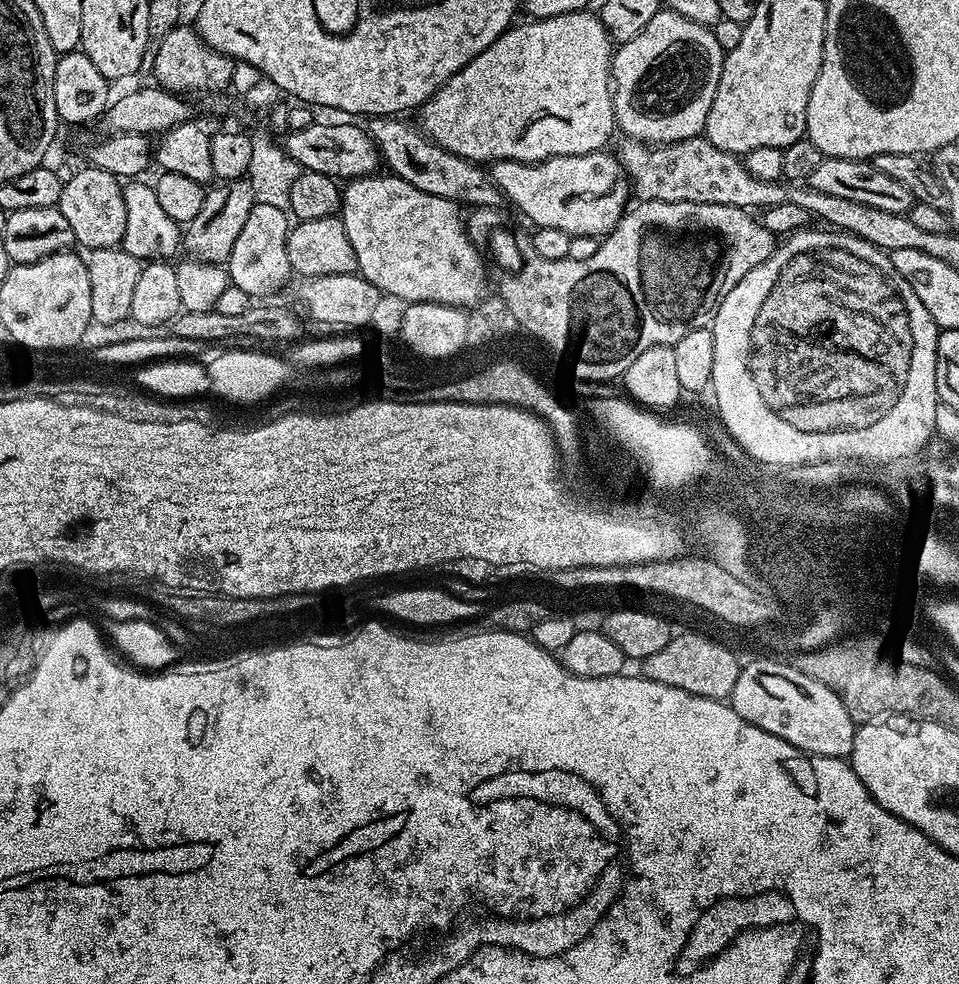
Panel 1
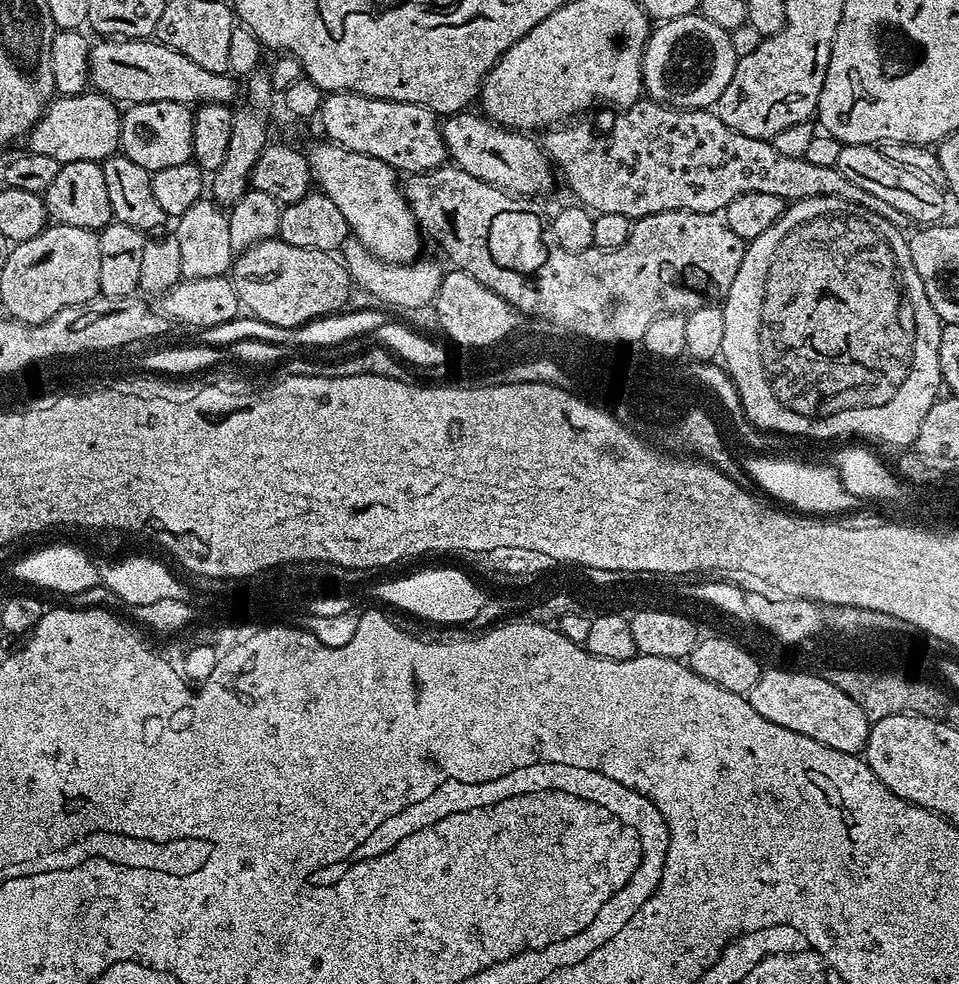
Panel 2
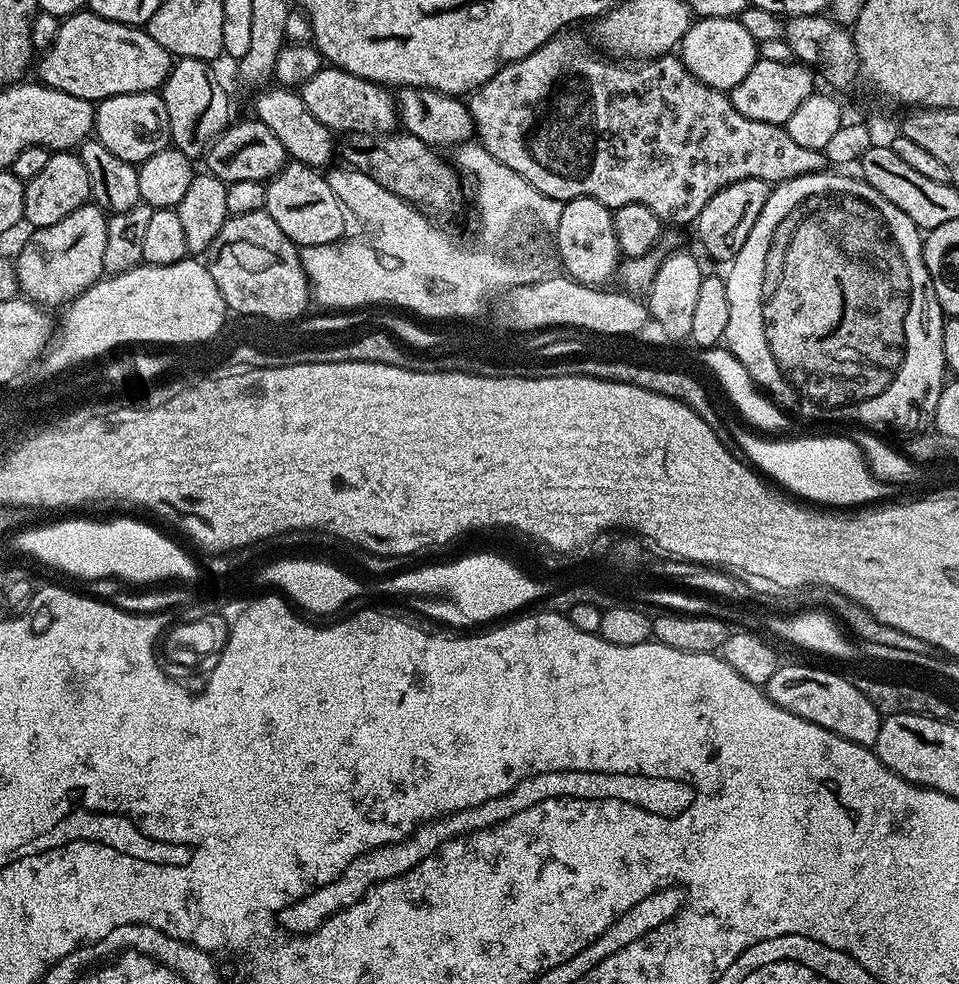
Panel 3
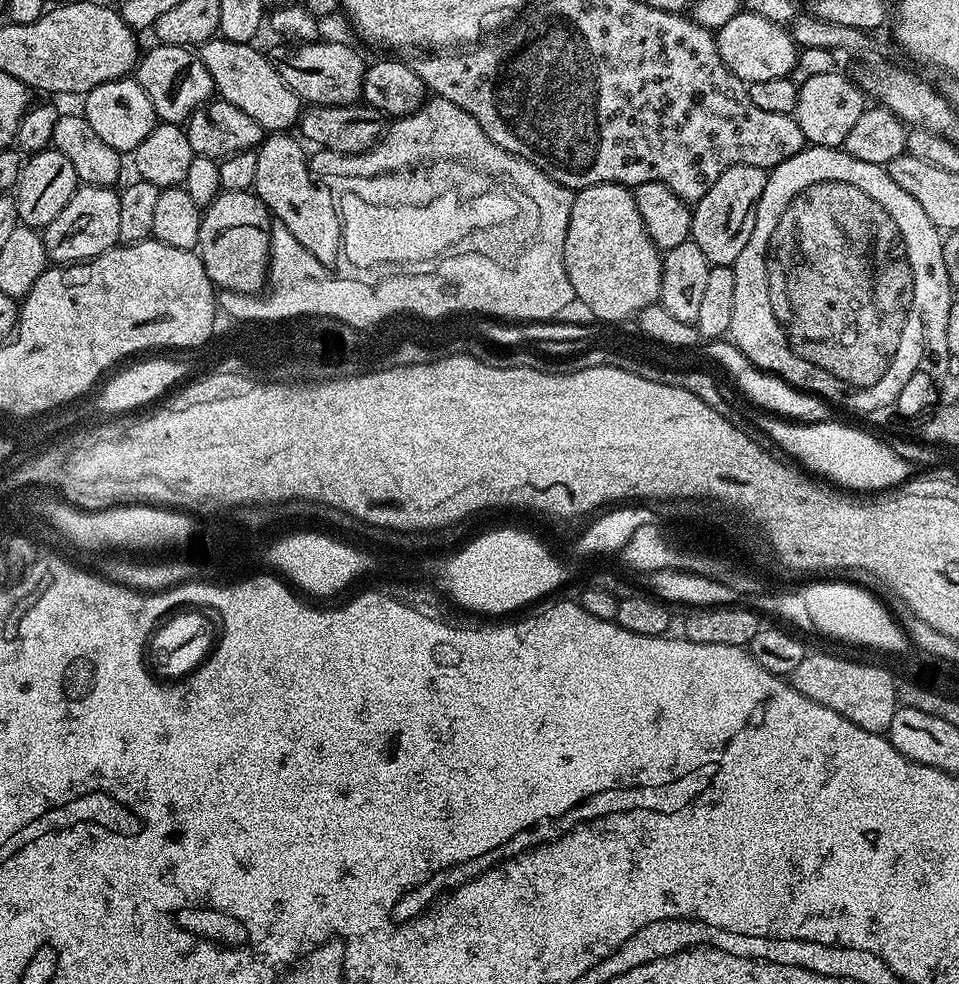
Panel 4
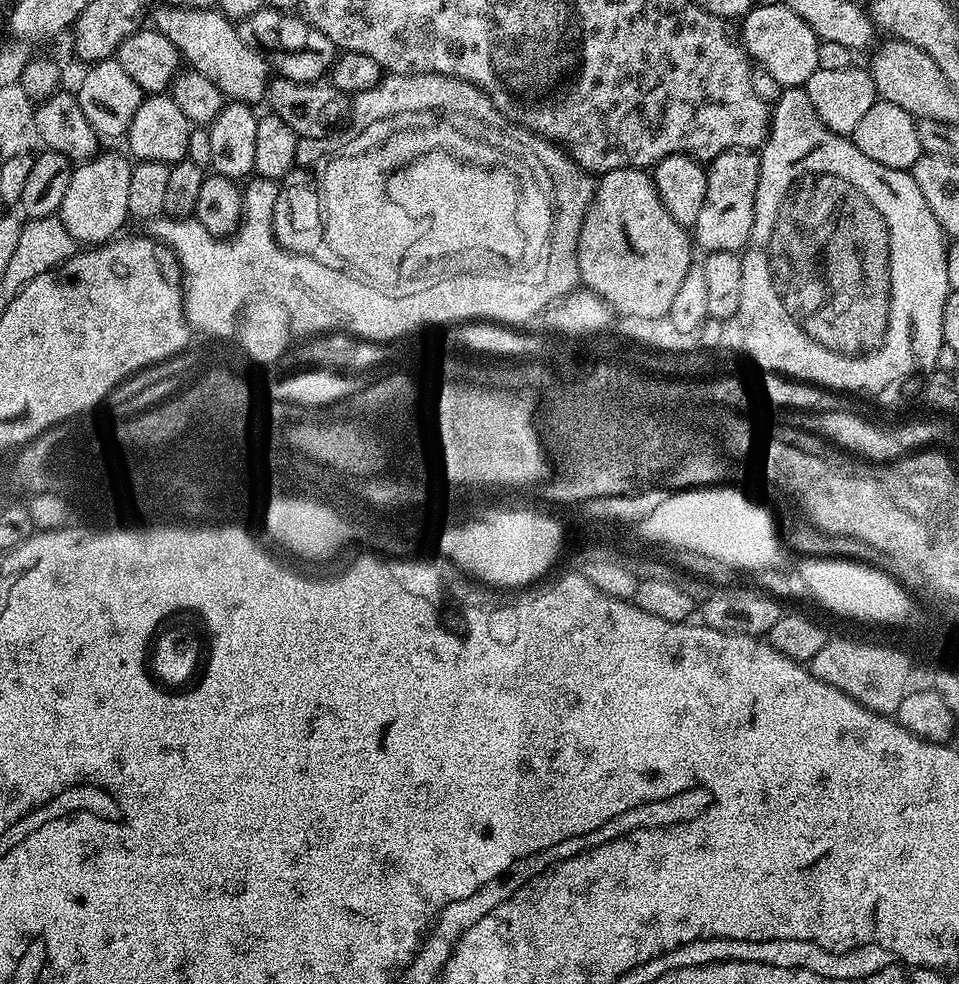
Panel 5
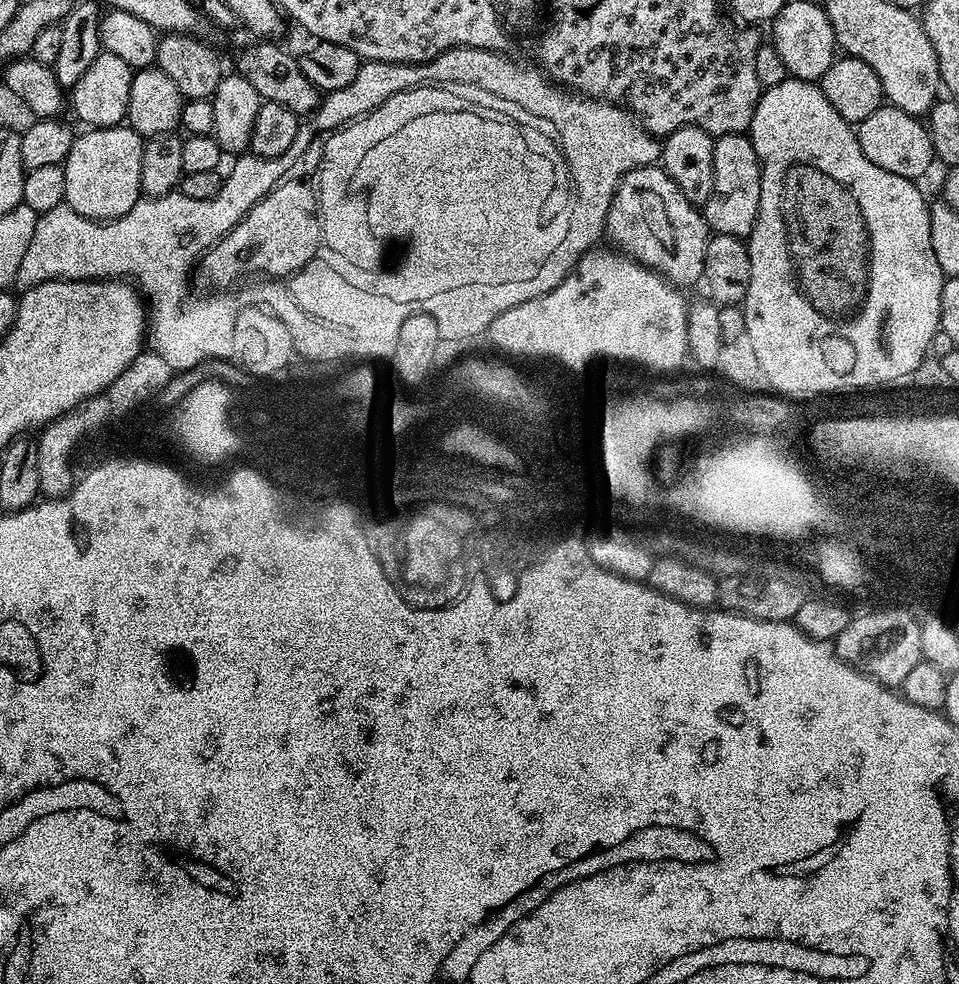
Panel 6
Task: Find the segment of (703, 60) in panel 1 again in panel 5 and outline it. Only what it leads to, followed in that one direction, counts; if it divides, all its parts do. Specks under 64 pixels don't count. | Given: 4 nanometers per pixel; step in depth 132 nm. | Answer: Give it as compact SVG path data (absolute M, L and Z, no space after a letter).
M757 3L749 10L747 16L743 17L742 24L744 28L739 29L740 39L743 40L749 57L773 75L783 88L807 85L810 74L819 70L819 48L822 42L816 37L812 27L802 18L798 18L794 10L788 8L787 3Z

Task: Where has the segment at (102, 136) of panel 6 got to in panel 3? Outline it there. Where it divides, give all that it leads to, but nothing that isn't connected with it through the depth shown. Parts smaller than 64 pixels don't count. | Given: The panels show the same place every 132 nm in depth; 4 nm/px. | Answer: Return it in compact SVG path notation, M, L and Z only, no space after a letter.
M95 202L84 204L78 210L74 210L74 214L66 214L66 218L54 222L54 226L35 229L31 233L33 236L21 246L20 253L15 253L14 256L16 268L20 272L21 293L27 299L41 306L49 306L48 304L67 305L68 301L79 296L91 284L95 284L105 275L102 257L106 250L107 229L108 216L105 209Z

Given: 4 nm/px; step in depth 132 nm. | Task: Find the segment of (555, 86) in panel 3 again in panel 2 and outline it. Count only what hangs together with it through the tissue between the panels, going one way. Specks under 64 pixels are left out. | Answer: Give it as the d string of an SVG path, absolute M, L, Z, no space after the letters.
M641 99L632 108L625 108L619 113L616 125L609 130L608 136L596 136L588 124L569 123L567 126L556 126L543 133L542 147L552 161L555 171L568 183L568 188L577 196L583 207L596 214L622 214L635 222L642 216L662 214L663 212L714 212L723 213L734 198L742 194L778 194L785 202L792 200L816 200L819 196L830 199L845 200L856 210L873 212L878 218L903 229L906 217L902 210L894 210L882 198L866 194L859 186L854 186L850 178L842 178L839 170L830 166L813 166L803 156L786 158L779 156L771 142L746 138L730 130L716 116L715 111L703 108L681 110L657 104L655 100Z

